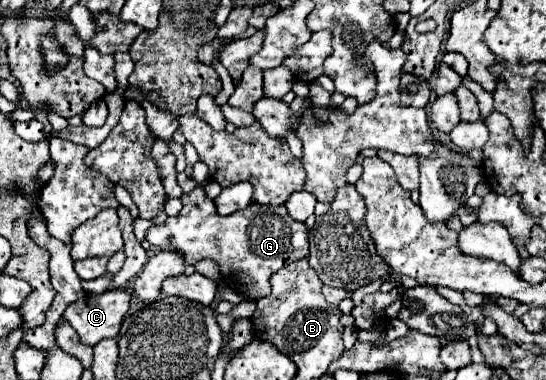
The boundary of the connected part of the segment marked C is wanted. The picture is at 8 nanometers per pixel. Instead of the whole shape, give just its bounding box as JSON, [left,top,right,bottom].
[65,290,131,346]

